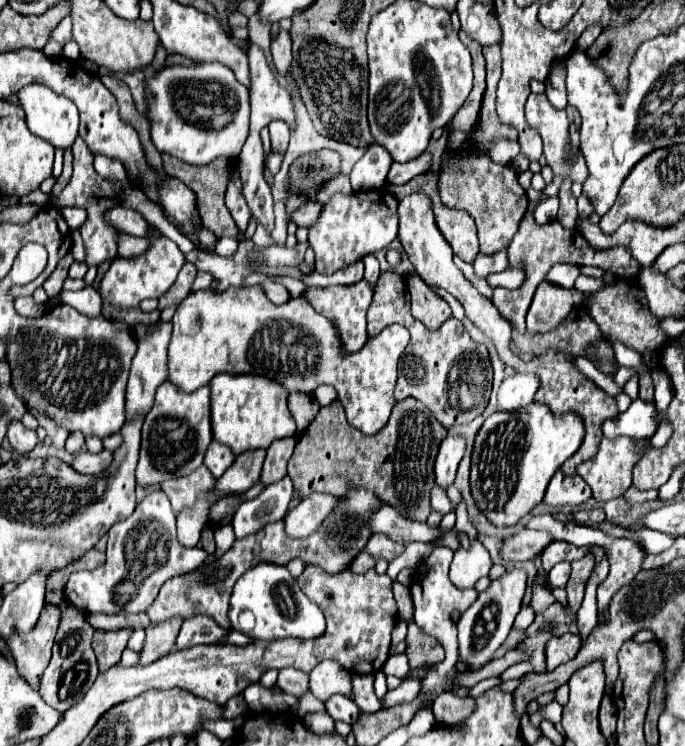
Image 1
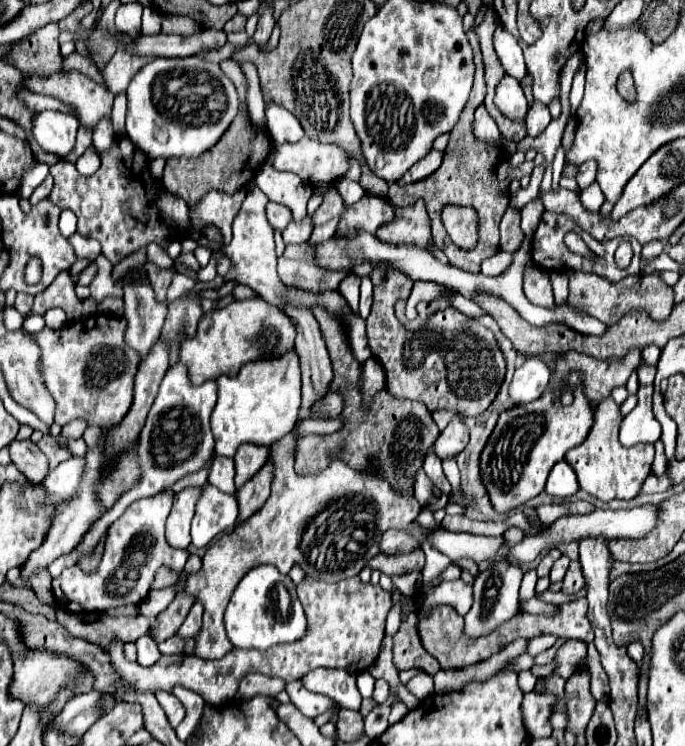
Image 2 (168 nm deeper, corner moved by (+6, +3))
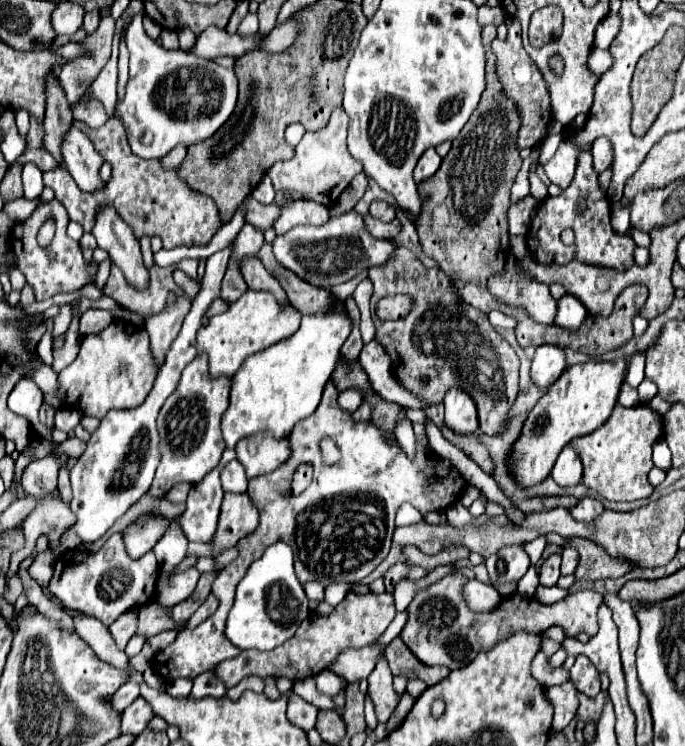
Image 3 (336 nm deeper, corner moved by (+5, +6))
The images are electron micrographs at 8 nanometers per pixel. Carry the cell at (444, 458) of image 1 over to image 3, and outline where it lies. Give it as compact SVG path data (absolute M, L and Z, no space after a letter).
M451 388L443 400L445 404L445 424L453 432L473 434L479 428L475 402L461 392L459 388Z

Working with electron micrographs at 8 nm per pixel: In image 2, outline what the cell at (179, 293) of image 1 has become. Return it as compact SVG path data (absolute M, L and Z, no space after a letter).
M146 261L144 269L146 269L146 273L148 273L150 285L154 287L156 299L158 299L158 301L164 301L164 299L166 299L166 291L168 291L170 281L172 281L172 275L174 275L174 271L172 271L172 269L160 269L160 267L156 267L156 265L154 265L154 263L150 263L150 261Z

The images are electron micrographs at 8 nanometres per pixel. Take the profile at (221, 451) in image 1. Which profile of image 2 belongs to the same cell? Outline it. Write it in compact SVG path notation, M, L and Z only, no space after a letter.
M214 459L208 483L218 487L222 493L236 493L234 487L234 459Z

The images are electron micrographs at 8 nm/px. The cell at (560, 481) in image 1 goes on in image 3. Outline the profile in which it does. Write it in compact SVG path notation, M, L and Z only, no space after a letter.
M565 446L551 470L551 478L561 486L561 488L567 488L567 486L577 486L581 482L581 460L579 456L569 448Z

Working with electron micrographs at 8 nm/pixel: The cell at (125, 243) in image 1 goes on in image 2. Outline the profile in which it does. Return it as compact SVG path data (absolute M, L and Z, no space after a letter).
M148 245L148 259L152 261L152 263L156 263L158 267L164 267L164 269L174 269L174 261L168 257L168 253L162 249L162 247L158 247L158 245Z

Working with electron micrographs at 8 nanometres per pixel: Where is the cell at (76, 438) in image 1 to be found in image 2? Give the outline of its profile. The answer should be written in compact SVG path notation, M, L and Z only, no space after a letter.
M74 419L74 421L70 421L68 425L62 427L62 435L64 435L64 437L72 437L72 439L76 439L76 437L80 437L80 435L84 433L86 427L88 427L86 421L82 421L82 419Z

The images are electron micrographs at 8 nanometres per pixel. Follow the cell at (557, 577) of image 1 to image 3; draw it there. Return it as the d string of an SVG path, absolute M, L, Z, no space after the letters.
M565 546L565 548L563 548L561 574L563 574L563 576L567 576L567 574L573 574L573 570L575 570L577 562L579 562L579 554L575 552L575 548L569 548L569 546Z

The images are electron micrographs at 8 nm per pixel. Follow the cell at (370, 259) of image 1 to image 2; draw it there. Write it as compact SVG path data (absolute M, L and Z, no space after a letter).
M362 277L360 283L360 317L366 319L370 313L370 305L373 301L373 284L370 283L370 277Z

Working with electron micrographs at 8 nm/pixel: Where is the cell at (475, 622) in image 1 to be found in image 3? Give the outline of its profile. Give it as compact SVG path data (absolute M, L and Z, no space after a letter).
M505 546L497 554L489 556L485 564L489 570L489 582L493 586L499 586L523 578L531 562L521 546Z

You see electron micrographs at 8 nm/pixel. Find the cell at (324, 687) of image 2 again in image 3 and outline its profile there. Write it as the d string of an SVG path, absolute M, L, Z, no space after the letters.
M331 670L319 672L319 676L313 676L313 680L315 680L315 684L317 684L317 690L319 690L321 694L325 694L325 696L331 696L331 698L333 698L335 694L345 692L347 686L349 686L349 682L343 680L343 676L339 676L339 674L331 672Z

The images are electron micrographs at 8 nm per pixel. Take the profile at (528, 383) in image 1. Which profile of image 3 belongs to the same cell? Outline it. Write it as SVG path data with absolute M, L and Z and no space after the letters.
M539 346L535 350L533 362L531 362L531 382L533 386L547 390L565 370L565 354L557 346Z

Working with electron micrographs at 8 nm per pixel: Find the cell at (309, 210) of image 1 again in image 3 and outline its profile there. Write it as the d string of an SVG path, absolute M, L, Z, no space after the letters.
M255 198L247 200L247 216L245 222L251 222L253 226L265 230L271 228L275 224L275 220L279 218L281 208L277 208L277 204L259 204Z

